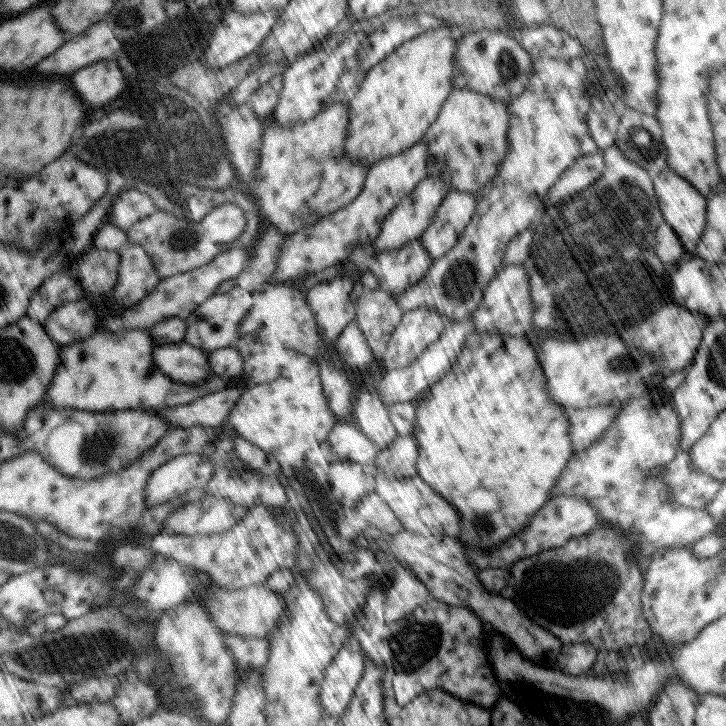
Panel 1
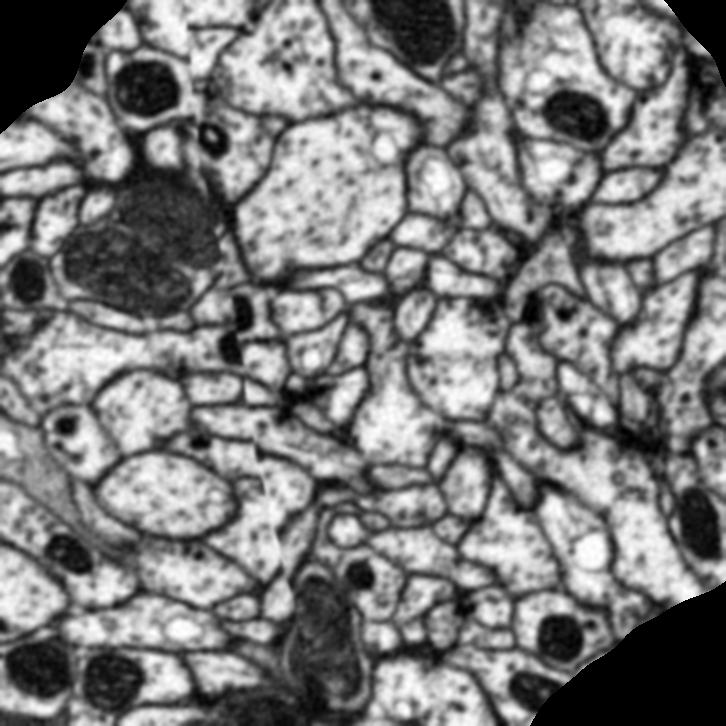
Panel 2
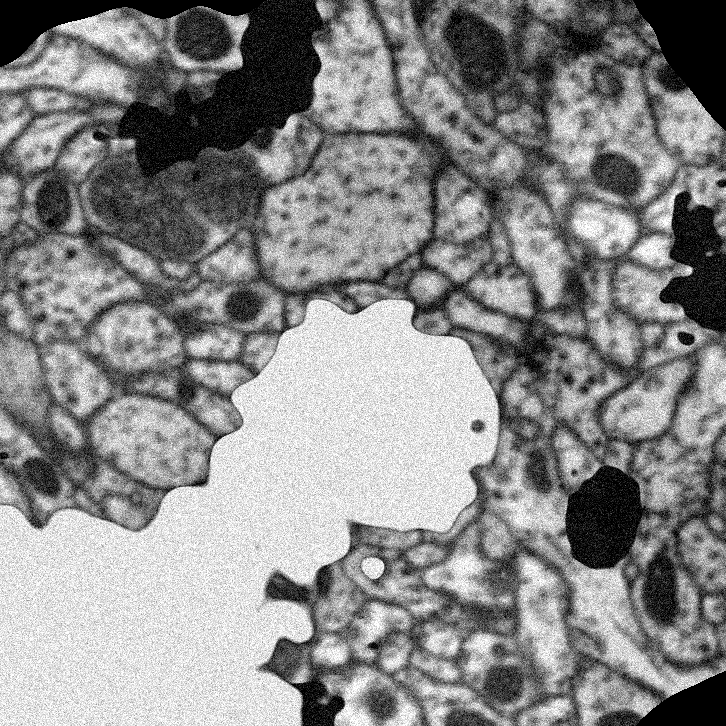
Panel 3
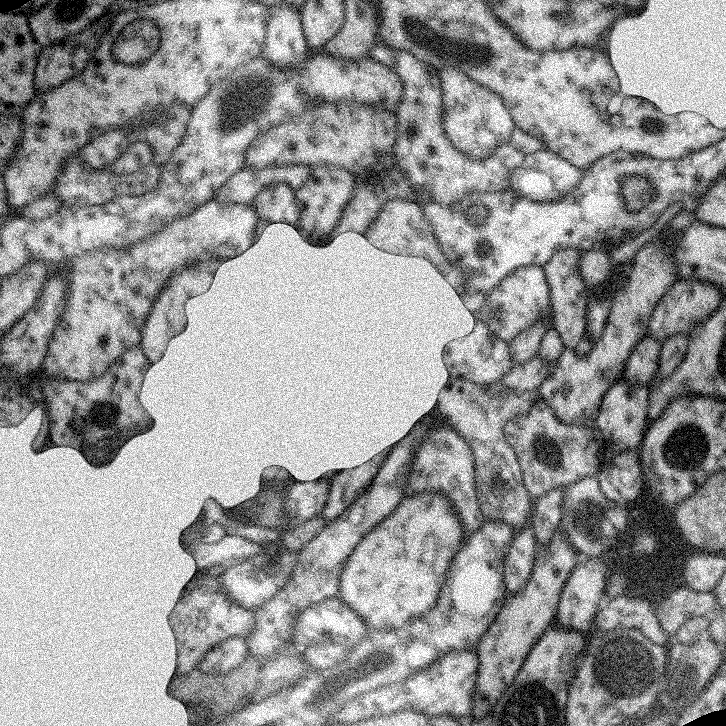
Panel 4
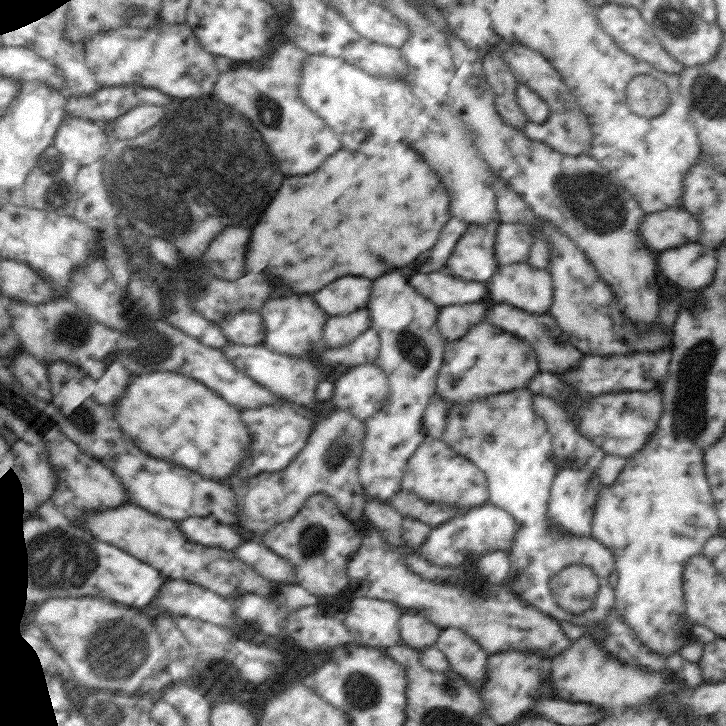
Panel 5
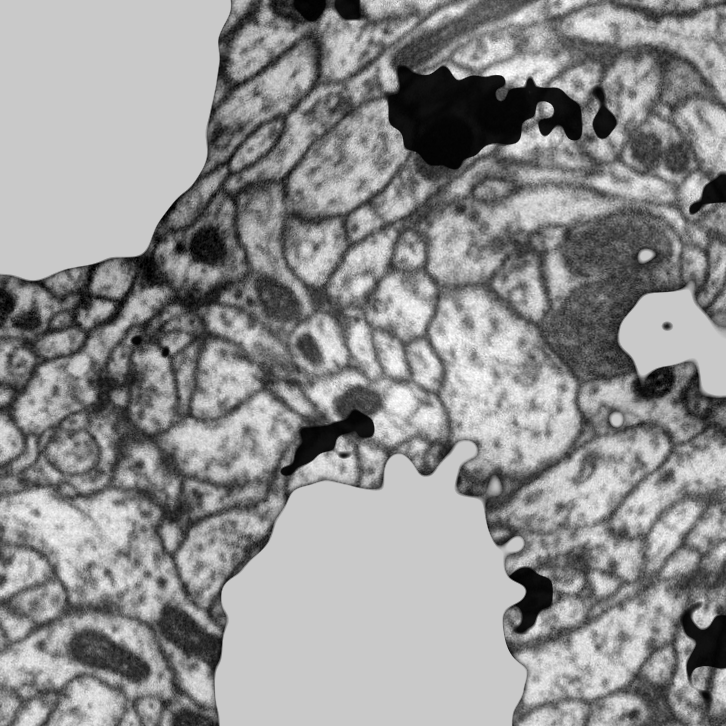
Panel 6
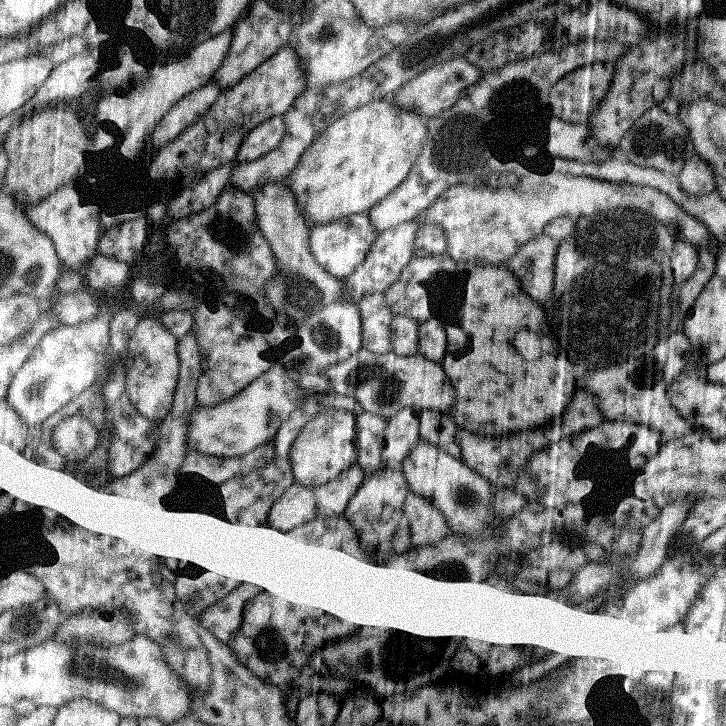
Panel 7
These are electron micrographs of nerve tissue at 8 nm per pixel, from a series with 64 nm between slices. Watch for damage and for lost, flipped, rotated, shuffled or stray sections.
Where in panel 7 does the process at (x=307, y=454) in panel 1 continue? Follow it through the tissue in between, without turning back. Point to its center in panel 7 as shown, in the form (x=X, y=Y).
(x=327, y=446)

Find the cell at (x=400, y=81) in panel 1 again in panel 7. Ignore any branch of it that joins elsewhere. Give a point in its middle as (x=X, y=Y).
(x=367, y=155)

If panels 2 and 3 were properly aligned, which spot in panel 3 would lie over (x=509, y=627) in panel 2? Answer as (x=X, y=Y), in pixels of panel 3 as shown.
(x=456, y=666)

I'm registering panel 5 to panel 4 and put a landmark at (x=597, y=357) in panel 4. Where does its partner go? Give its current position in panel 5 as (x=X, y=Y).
(x=412, y=582)

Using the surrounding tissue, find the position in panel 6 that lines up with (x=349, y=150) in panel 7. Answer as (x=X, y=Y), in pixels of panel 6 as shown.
(x=340, y=155)

